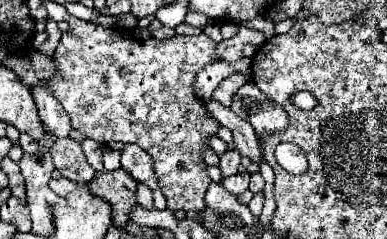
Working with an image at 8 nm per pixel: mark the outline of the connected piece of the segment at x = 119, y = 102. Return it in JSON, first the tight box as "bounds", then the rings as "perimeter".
{"bounds":[45,18,217,214],"perimeter":[[[69,18],[69,28],[63,32],[61,42],[53,54],[53,64],[57,74],[45,84],[67,110],[71,118],[71,128],[79,130],[83,138],[91,138],[99,144],[109,142],[133,142],[141,146],[153,158],[155,176],[159,188],[167,198],[167,208],[171,212],[185,210],[201,214],[205,210],[205,192],[211,184],[207,176],[207,166],[201,158],[201,148],[207,144],[209,136],[217,132],[217,120],[209,116],[203,100],[193,92],[193,82],[199,70],[217,60],[215,42],[207,34],[199,36],[173,36],[167,40],[149,38],[145,42],[135,40],[121,28],[99,26],[95,22],[85,22],[79,18]]]}

